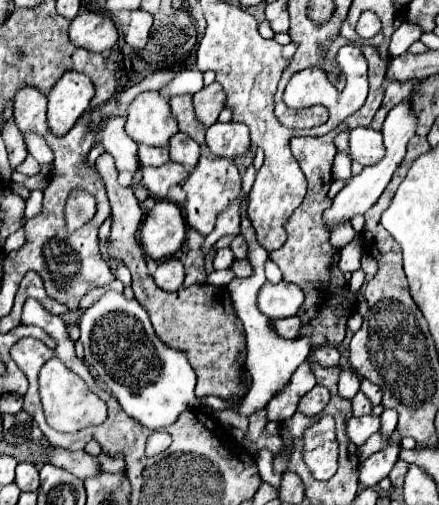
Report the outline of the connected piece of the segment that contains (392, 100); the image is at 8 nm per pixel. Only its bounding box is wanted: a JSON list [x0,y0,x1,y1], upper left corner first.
[371,82,413,130]

